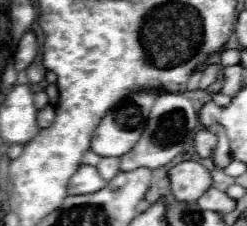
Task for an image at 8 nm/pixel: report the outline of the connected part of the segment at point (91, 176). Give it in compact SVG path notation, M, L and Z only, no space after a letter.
M81 165L77 173L69 181L69 195L81 195L81 193L95 193L103 189L107 181L99 175L99 171L91 165Z

